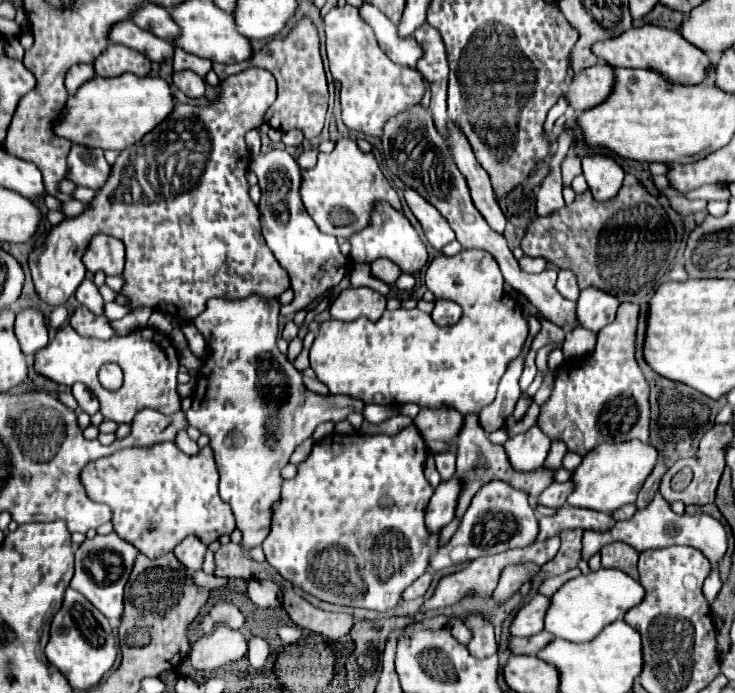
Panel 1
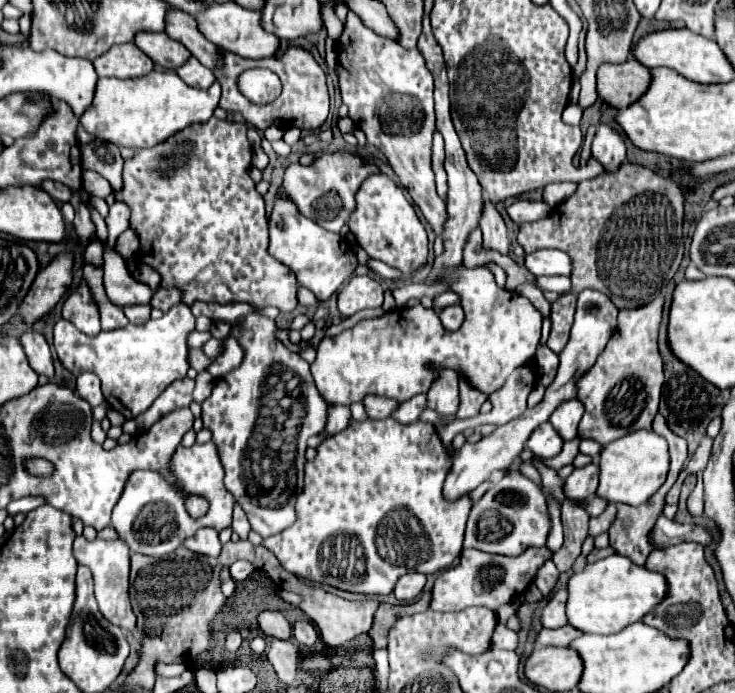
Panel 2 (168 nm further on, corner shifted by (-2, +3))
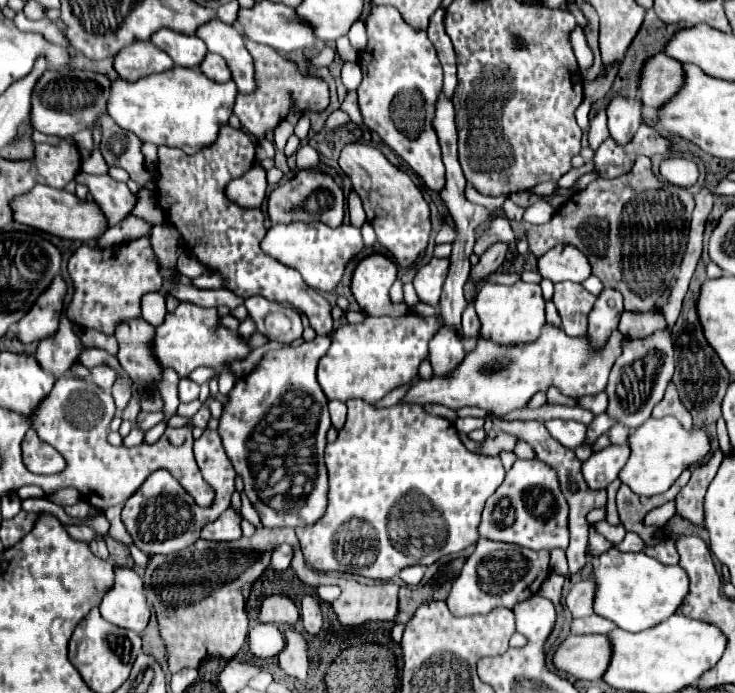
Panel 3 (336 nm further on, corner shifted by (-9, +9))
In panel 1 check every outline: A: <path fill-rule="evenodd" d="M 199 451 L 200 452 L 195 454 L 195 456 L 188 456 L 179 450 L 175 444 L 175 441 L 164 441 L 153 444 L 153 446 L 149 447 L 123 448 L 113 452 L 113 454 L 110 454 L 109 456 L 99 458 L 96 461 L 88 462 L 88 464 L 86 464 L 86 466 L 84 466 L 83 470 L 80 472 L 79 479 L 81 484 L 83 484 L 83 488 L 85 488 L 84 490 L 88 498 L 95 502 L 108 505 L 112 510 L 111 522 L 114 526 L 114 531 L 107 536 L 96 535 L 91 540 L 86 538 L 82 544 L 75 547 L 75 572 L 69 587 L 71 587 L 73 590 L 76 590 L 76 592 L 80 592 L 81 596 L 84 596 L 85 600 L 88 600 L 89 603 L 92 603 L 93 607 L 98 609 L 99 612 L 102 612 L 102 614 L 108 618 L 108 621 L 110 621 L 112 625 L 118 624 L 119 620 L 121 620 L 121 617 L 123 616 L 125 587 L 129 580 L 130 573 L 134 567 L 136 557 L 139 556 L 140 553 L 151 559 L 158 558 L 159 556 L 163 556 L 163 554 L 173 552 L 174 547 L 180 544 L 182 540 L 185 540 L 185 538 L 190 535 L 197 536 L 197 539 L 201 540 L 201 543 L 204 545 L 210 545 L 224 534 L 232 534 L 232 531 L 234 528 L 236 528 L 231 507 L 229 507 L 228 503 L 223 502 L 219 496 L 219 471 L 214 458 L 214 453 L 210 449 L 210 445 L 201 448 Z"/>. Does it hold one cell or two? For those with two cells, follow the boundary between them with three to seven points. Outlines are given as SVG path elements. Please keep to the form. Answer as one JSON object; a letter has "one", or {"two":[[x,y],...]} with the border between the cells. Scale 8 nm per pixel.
{"A":{"two":[[113,532],[125,538],[141,552]]}}

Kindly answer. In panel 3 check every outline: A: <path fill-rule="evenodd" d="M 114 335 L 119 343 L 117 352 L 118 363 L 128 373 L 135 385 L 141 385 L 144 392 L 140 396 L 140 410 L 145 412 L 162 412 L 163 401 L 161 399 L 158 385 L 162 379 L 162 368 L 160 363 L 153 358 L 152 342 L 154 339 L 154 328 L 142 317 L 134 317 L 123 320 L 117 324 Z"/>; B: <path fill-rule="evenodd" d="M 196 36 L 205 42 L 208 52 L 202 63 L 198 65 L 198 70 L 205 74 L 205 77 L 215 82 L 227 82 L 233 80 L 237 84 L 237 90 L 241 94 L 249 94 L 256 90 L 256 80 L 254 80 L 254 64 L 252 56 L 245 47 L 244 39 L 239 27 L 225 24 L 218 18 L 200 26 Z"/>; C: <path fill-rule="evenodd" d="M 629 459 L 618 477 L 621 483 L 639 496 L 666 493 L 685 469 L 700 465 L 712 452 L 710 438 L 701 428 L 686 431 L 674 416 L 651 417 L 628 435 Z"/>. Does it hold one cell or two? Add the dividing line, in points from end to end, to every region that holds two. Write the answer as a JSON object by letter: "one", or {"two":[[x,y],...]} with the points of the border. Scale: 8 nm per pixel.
{"A":"one","B":{"two":[[208,52],[215,52],[222,58],[232,79]]},"C":"one"}

